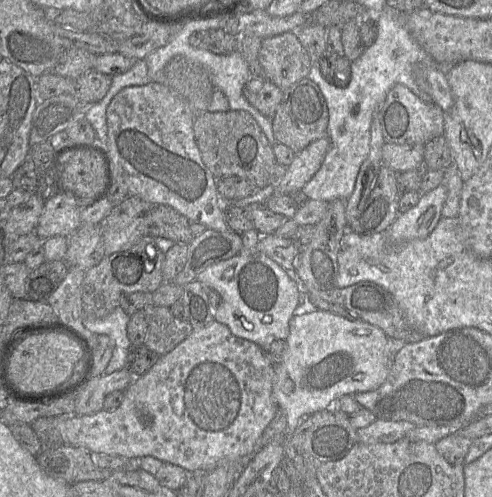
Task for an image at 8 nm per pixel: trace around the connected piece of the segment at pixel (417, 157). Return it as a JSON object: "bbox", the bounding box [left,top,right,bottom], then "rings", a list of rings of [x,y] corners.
{"bbox":[382,143,425,173],"rings":[[[384,143],[382,148],[382,164],[397,173],[415,170],[424,160],[425,145],[398,145]]]}

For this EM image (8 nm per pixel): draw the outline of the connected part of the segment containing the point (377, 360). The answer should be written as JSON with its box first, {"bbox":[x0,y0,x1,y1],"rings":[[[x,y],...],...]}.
{"bbox":[273,310,392,436],"rings":[[[324,310],[293,316],[289,323],[287,349],[283,361],[274,366],[273,397],[279,409],[287,416],[286,436],[292,434],[301,420],[326,408],[332,408],[343,395],[355,395],[377,389],[387,379],[392,359],[389,337],[378,327],[361,321],[352,321]]]}

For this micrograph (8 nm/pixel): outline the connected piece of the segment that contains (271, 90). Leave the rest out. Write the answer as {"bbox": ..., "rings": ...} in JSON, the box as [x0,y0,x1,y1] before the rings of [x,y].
{"bbox":[243,78,283,119],"rings":[[[251,78],[243,88],[243,95],[260,113],[272,119],[282,101],[283,90],[270,80]]]}

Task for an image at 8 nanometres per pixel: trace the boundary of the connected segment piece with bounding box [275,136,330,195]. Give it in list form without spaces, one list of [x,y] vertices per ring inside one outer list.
[[[324,136],[297,153],[284,177],[275,185],[275,193],[290,195],[301,190],[320,169],[329,147],[330,140]]]

